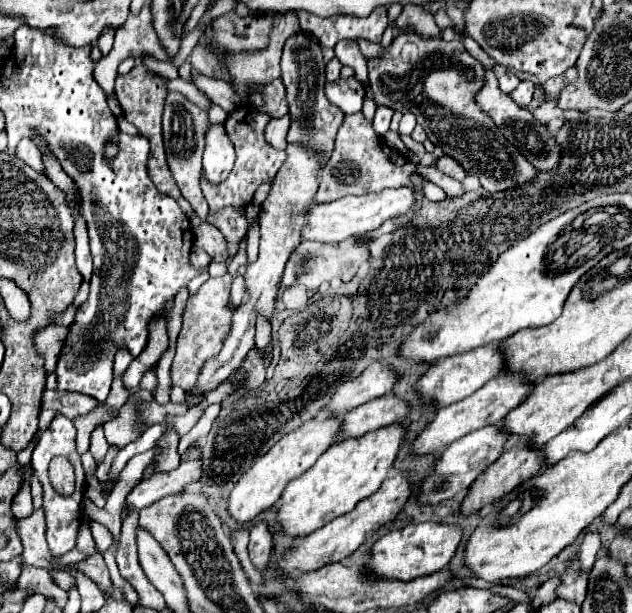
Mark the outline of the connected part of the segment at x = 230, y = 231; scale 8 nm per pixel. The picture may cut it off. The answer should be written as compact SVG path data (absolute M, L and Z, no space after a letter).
M219 213L219 217L209 215L209 223L213 223L227 237L227 251L235 257L241 237L247 233L247 221L243 213Z

